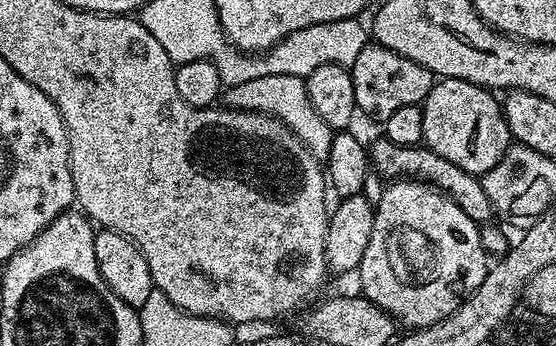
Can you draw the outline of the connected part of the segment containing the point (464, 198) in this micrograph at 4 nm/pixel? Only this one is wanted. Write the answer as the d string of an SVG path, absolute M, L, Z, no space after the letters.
M386 139L378 140L370 142L369 145L369 161L374 172L376 169L381 176L387 177L386 179L425 181L436 189L442 189L449 199L453 199L453 203L457 203L457 207L461 207L461 211L465 211L465 215L469 215L469 219L476 223L492 220L493 210L489 203L489 195L485 195L485 187L476 174L461 171L461 167L449 163L449 159L441 159L441 155L426 147L401 147Z

